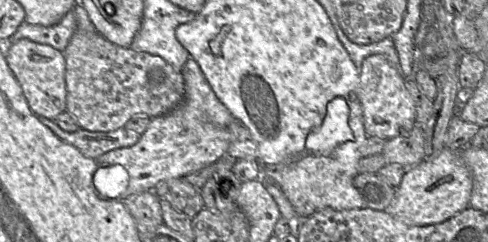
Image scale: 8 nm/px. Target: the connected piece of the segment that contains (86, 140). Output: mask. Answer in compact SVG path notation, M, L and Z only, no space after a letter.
M39 116L38 118L57 137L76 147L83 156L91 159L97 159L102 154L114 149L130 147L141 136L134 130L125 127L109 132L91 132L82 128L79 128L75 132L66 132L55 121L43 116Z

